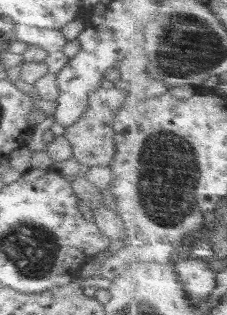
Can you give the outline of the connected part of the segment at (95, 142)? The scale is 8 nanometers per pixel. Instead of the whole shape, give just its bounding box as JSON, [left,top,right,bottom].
[65,78,129,166]

